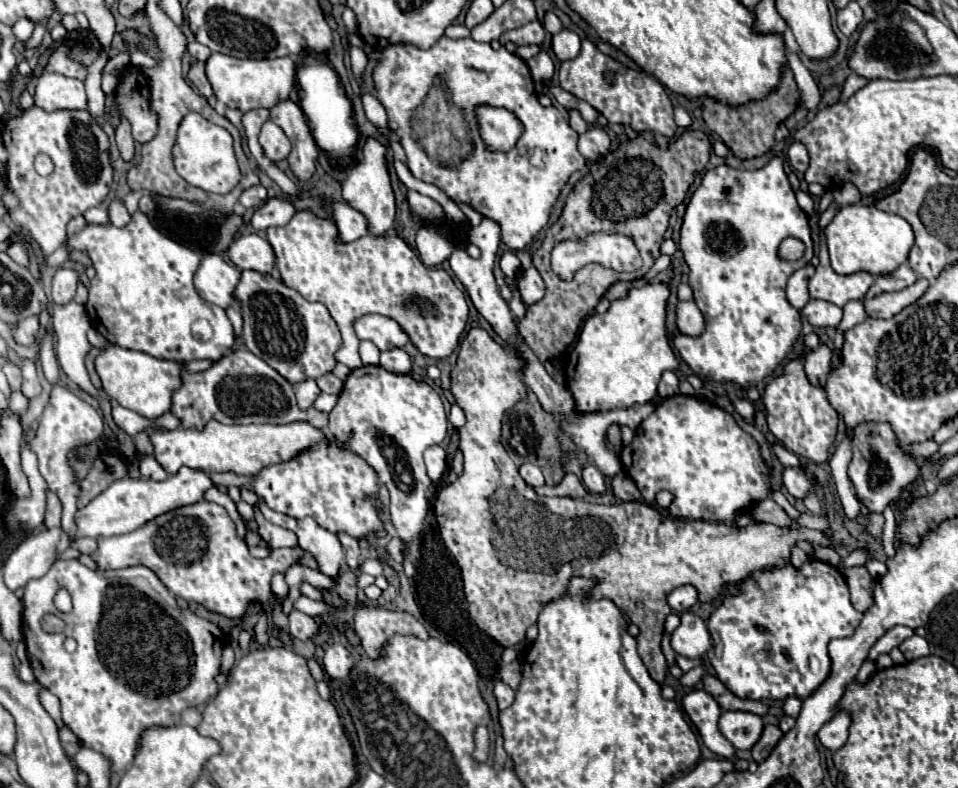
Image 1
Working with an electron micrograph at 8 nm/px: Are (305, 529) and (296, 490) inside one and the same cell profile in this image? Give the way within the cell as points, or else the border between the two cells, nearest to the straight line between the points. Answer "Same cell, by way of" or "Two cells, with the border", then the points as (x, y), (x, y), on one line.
Two cells, with the border (282, 514), (287, 514), (292, 518), (296, 518), (296, 520), (312, 517), (318, 523), (318, 526), (321, 526), (325, 529)

